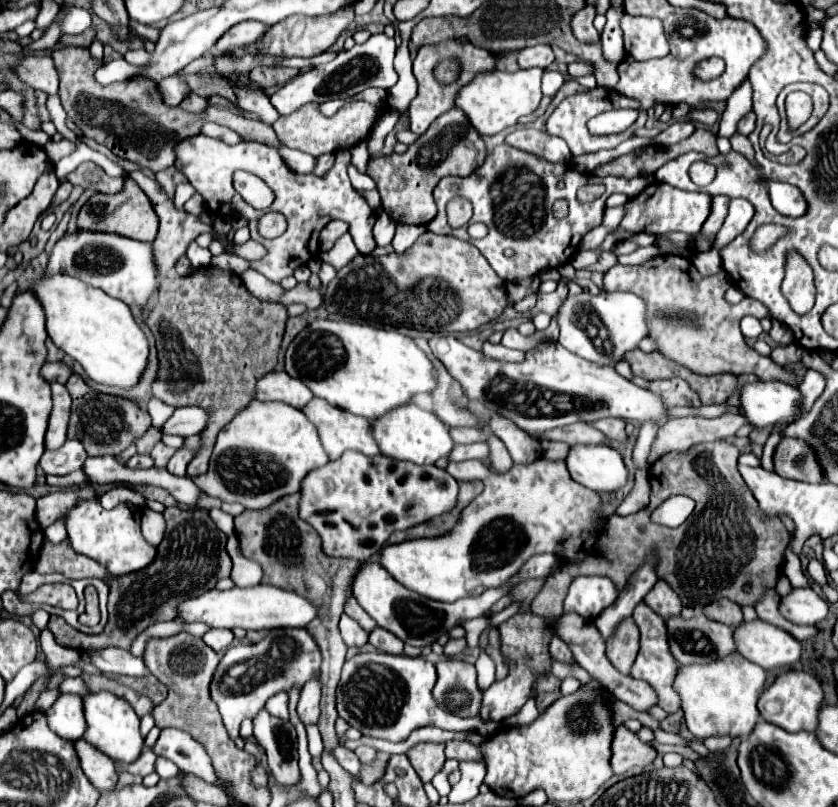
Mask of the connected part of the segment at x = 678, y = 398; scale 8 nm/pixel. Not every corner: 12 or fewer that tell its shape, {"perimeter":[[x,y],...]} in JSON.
{"perimeter":[[682,378],[652,380],[664,406],[700,406]]}

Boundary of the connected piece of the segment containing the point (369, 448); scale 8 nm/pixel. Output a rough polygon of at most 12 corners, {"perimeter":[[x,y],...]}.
{"perimeter":[[312,398],[302,412],[330,460],[380,454],[370,420]]}

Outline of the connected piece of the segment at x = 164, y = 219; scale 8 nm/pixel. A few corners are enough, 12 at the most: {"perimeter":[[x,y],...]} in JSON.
{"perimeter":[[130,172],[160,218],[152,242],[162,280],[196,236],[222,236],[178,210],[154,178]]}

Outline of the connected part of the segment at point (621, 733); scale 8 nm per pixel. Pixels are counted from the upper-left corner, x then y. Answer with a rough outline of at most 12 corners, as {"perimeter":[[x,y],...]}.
{"perimeter":[[624,726],[614,730],[614,774],[646,768],[656,758],[650,744]]}

